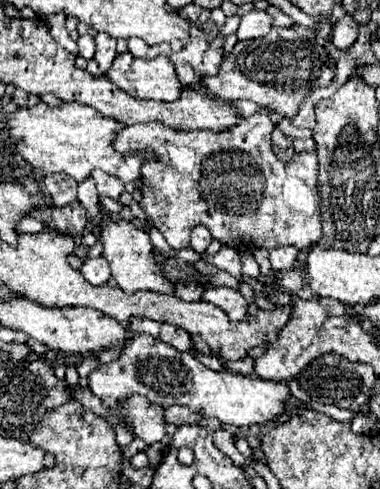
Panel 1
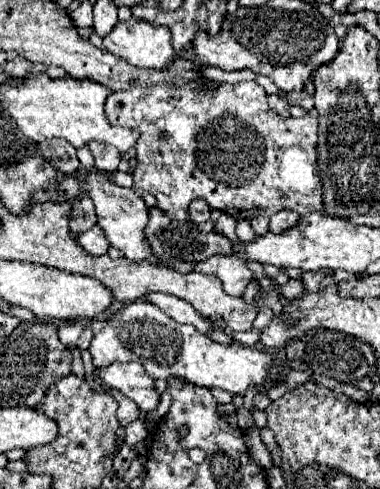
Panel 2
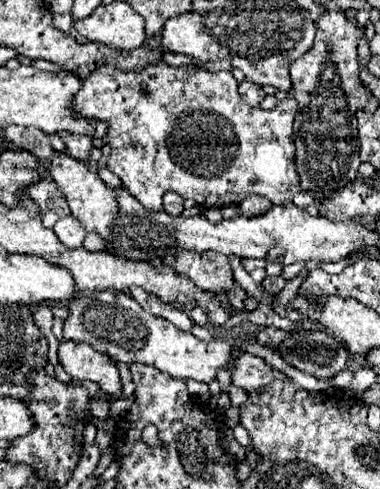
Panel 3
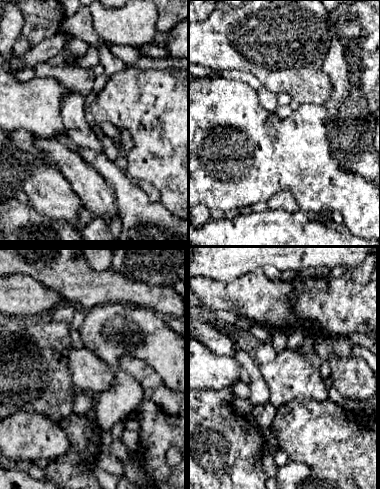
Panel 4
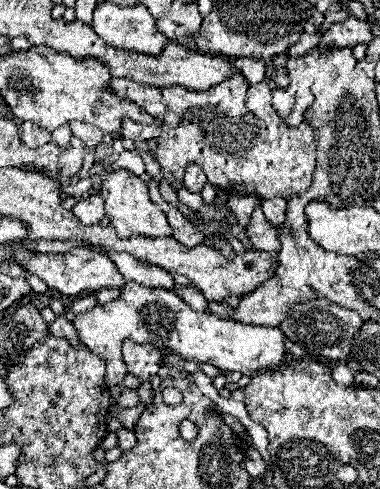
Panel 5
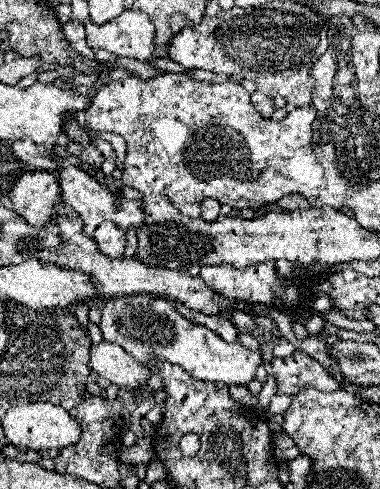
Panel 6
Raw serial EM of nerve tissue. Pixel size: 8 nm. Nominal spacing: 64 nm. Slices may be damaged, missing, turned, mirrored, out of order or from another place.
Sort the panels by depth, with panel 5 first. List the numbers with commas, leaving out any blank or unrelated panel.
5, 1, 2, 3, 6, 4

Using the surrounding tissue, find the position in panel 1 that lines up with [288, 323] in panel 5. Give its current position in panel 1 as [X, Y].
[298, 374]

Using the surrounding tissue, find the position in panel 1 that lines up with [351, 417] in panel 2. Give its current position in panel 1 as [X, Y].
[352, 447]

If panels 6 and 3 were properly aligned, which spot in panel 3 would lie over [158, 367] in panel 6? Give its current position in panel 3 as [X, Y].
[119, 361]

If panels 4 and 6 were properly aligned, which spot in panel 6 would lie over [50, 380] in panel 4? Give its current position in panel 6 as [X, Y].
[67, 371]

